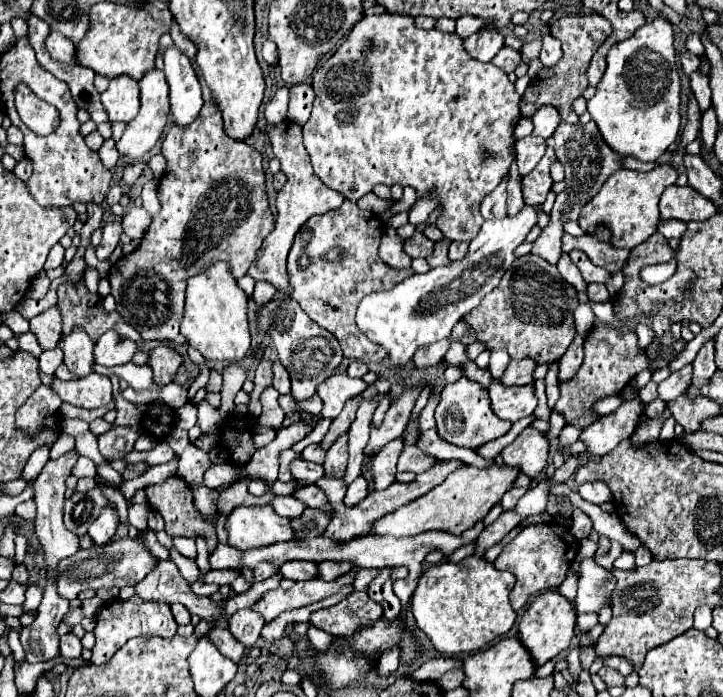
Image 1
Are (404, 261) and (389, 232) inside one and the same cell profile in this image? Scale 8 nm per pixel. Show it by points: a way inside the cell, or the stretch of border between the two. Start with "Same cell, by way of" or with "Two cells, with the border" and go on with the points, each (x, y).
Same cell, by way of (403, 262)

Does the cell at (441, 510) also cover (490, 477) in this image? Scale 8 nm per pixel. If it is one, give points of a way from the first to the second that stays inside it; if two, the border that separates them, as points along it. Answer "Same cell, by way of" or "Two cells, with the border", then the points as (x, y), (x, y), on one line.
Same cell, by way of (448, 495)

